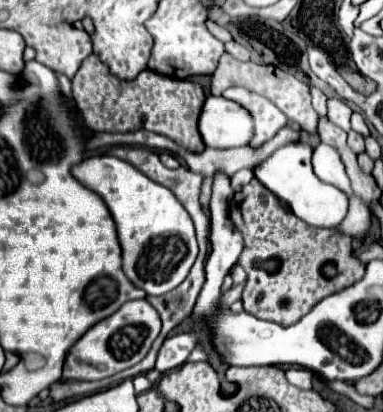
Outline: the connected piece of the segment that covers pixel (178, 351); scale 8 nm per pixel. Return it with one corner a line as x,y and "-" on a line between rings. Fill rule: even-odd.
182,333
182,335
168,337
158,351
158,359
156,359
154,369
158,369
160,373
166,373
170,369
180,367
182,363
186,363
186,359
194,347
196,347
194,333

